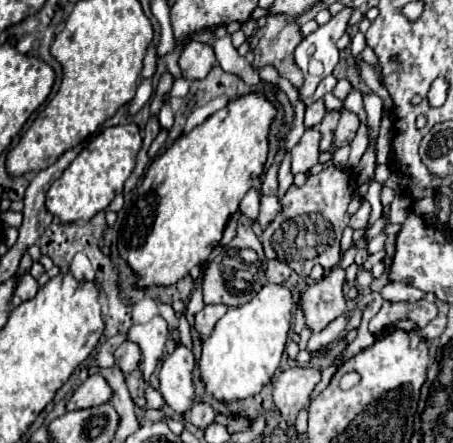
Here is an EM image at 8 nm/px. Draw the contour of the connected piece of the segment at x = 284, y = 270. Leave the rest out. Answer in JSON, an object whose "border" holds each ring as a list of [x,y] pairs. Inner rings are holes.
{"border":[[[269,260],[267,264],[267,282],[273,284],[283,284],[291,274],[291,268],[279,260]]]}

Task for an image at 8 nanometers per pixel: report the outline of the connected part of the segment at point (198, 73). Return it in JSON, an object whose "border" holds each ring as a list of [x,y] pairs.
{"border":[[[189,42],[179,56],[179,68],[187,80],[203,80],[217,62],[215,50],[203,42]]]}

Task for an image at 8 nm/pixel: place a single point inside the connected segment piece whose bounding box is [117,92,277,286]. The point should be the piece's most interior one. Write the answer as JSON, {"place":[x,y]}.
{"place":[177,216]}

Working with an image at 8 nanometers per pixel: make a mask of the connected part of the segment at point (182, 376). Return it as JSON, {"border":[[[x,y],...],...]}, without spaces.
{"border":[[[183,344],[177,346],[177,350],[163,362],[159,370],[159,380],[161,380],[161,394],[165,402],[179,414],[189,414],[191,404],[193,404],[193,352],[185,348]]]}

